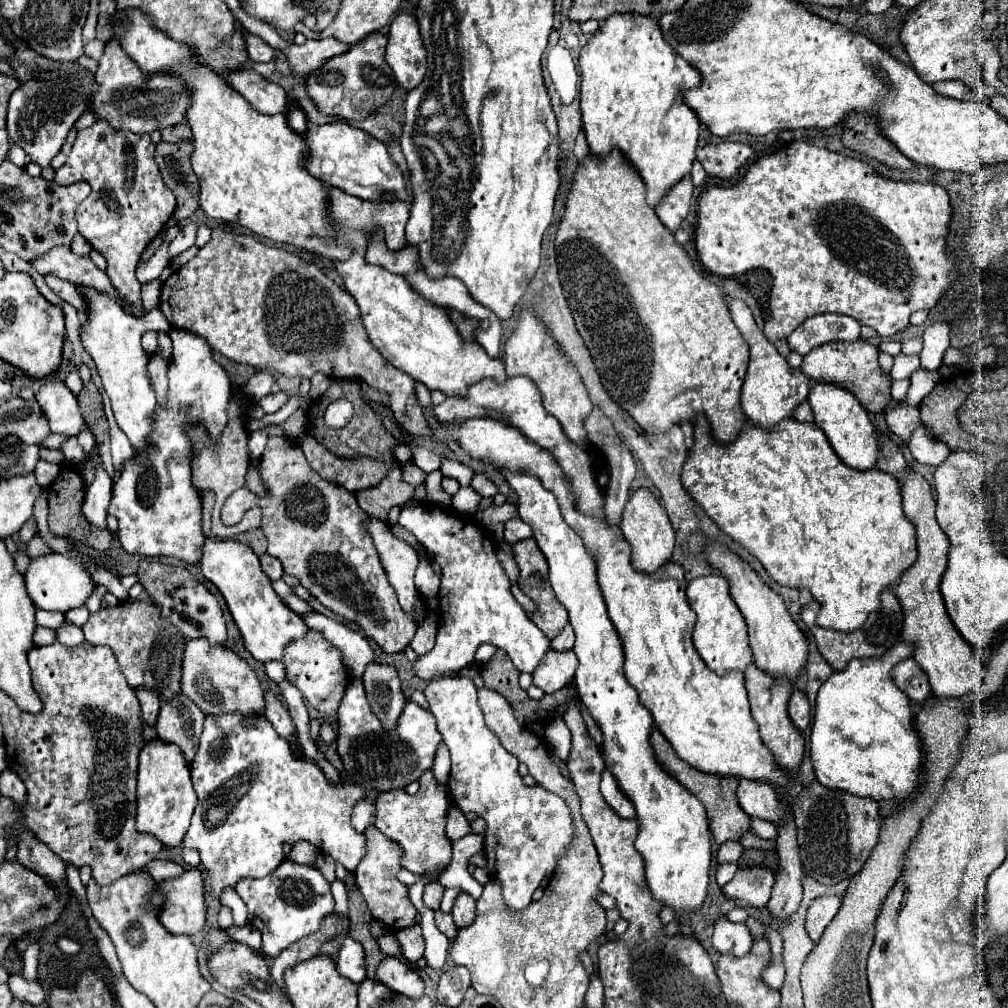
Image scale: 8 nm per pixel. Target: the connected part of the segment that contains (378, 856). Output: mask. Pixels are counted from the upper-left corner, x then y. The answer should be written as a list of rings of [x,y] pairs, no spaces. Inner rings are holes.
[[[370,824],[364,830],[364,836],[366,836],[366,854],[360,860],[354,876],[356,876],[356,884],[368,904],[372,916],[386,922],[392,928],[412,926],[416,908],[410,902],[408,884],[398,880],[398,872],[402,870],[402,858],[404,858],[402,846],[398,846],[398,842],[394,842],[394,840],[390,842],[390,838],[386,838],[382,832],[378,832],[374,824]]]

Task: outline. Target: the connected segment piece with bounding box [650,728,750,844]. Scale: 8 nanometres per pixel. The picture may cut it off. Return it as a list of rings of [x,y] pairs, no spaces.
[[[658,728],[652,730],[650,744],[652,744],[654,756],[656,756],[656,762],[660,764],[660,768],[666,774],[670,774],[674,780],[678,780],[688,792],[692,792],[692,796],[696,796],[706,806],[710,832],[712,832],[712,836],[716,838],[718,844],[722,844],[726,840],[738,840],[742,832],[750,830],[750,826],[748,826],[750,816],[738,806],[738,800],[736,800],[736,786],[738,786],[736,778],[724,778],[724,776],[716,776],[716,774],[706,774],[706,772],[700,772],[700,770],[692,768],[688,762],[678,758],[678,754],[670,746],[670,742],[666,742],[666,738],[660,734]]]

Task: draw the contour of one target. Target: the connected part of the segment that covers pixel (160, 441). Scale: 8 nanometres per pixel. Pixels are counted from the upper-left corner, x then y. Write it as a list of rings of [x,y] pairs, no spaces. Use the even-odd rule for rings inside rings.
[[[172,328],[168,332],[172,338],[172,356],[168,366],[168,400],[166,404],[156,406],[154,428],[150,434],[150,442],[156,444],[156,452],[150,456],[136,456],[126,462],[112,488],[112,502],[108,506],[108,514],[118,518],[118,538],[126,552],[144,554],[144,556],[174,556],[188,564],[198,564],[200,548],[202,548],[202,502],[200,492],[190,482],[190,456],[192,446],[186,438],[184,426],[190,422],[202,422],[212,438],[218,438],[222,426],[226,426],[226,406],[230,398],[230,380],[220,364],[214,362],[212,350],[204,338],[192,336],[186,330]]]

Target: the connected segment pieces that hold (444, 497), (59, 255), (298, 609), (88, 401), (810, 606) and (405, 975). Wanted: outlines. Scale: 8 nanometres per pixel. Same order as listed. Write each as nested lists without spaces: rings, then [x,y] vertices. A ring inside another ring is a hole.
[[[434,470],[434,472],[428,474],[428,478],[426,478],[426,498],[428,498],[430,502],[434,502],[434,504],[438,504],[438,506],[444,508],[444,506],[450,506],[452,496],[442,490],[442,486],[440,486],[442,478],[444,478],[444,476],[442,476],[440,470]]]
[[[58,246],[58,250],[50,250],[50,254],[46,254],[46,258],[38,258],[38,262],[34,262],[34,268],[40,274],[52,274],[52,276],[68,280],[72,284],[78,284],[78,286],[80,284],[90,286],[90,288],[98,290],[100,294],[106,294],[106,296],[114,298],[116,302],[120,302],[120,306],[124,306],[124,310],[130,314],[122,296],[110,284],[108,276],[102,270],[98,270],[90,258],[78,258],[76,254],[72,254],[70,246]]]
[[[288,596],[286,600],[284,600],[296,614],[300,614],[300,616],[304,616],[304,614],[310,614],[310,612],[314,612],[314,608],[308,604],[308,602],[304,602],[304,600],[300,600],[298,596]]]
[[[86,382],[78,394],[78,404],[80,404],[80,414],[84,418],[84,424],[94,432],[98,446],[100,446],[100,456],[106,472],[114,478],[114,466],[112,466],[112,456],[110,456],[110,438],[108,438],[108,420],[104,416],[102,408],[102,398],[98,388],[90,382]]]
[[[890,588],[882,590],[880,598],[882,598],[880,610],[870,612],[868,618],[866,618],[866,622],[864,622],[864,626],[858,628],[858,630],[854,630],[854,632],[838,632],[838,630],[830,630],[830,628],[818,628],[816,618],[818,618],[818,612],[820,612],[820,604],[816,600],[812,600],[806,606],[802,606],[802,610],[800,610],[802,622],[810,628],[812,636],[816,638],[816,644],[818,644],[822,656],[830,662],[830,666],[834,666],[834,670],[846,668],[846,664],[850,660],[854,660],[854,658],[874,658],[874,656],[882,656],[896,642],[902,640],[902,620],[904,620],[904,612],[902,612],[902,606],[900,606],[898,598],[894,596],[894,592]]]
[[[384,956],[378,964],[376,978],[386,984],[390,990],[396,990],[410,998],[420,998],[424,994],[424,980],[416,972],[416,968],[400,958]]]

